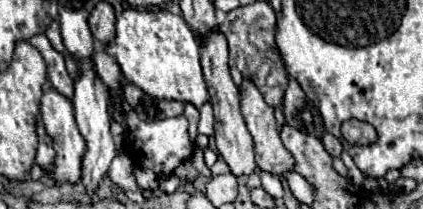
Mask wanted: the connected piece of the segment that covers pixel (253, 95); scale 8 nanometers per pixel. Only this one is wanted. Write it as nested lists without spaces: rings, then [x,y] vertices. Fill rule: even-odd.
[[[245,80],[239,86],[239,92],[241,92],[241,114],[253,136],[257,168],[275,176],[283,176],[287,170],[293,168],[293,158],[281,144],[279,132],[275,128],[273,108],[263,100],[253,80],[249,82]]]

